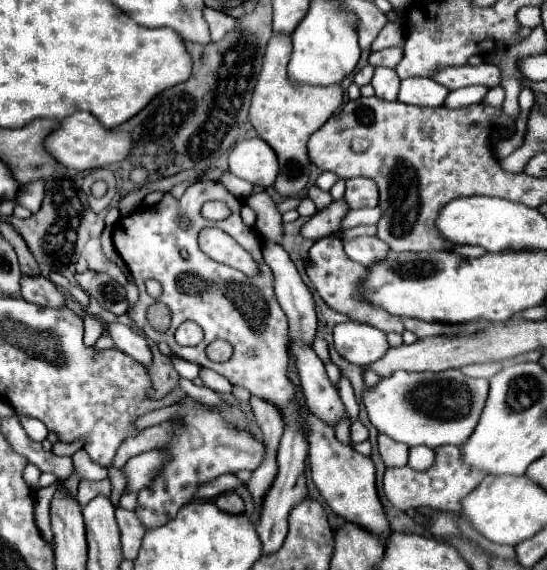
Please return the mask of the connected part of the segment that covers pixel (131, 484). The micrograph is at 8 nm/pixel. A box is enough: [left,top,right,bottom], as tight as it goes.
[121,449,165,493]

